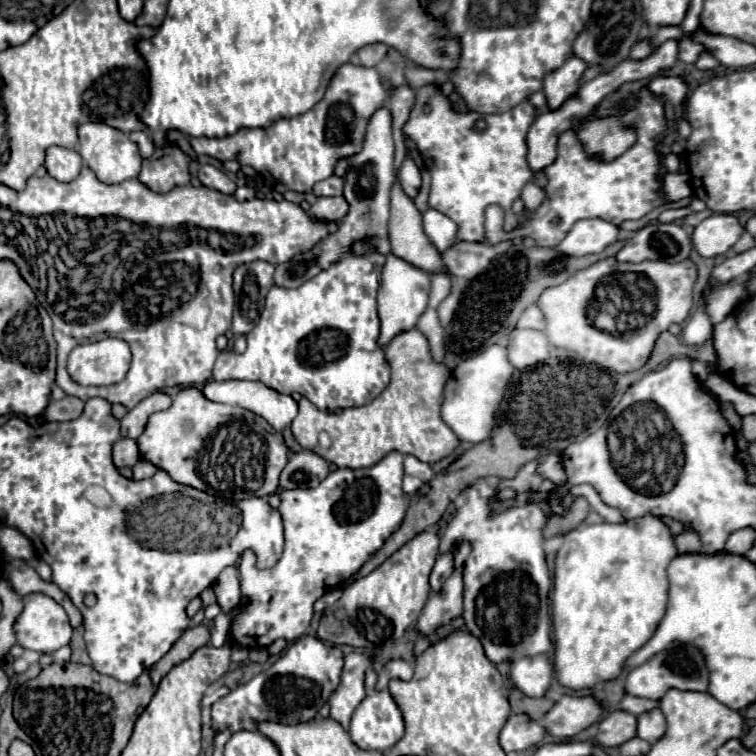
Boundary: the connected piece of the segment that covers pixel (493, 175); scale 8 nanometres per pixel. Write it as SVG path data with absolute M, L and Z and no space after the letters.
M427 85L417 91L405 135L417 145L423 163L431 173L429 207L457 223L461 241L483 241L483 211L491 203L503 207L505 231L511 231L517 225L517 215L511 211L511 205L521 197L523 185L533 177L527 163L525 135L535 121L535 115L535 107L529 101L499 115L479 115L473 111L455 113L439 87Z

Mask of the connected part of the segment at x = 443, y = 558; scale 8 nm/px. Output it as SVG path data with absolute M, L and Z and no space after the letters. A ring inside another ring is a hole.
M457 547L451 549L451 551L447 551L447 553L441 553L441 555L437 557L437 563L435 563L433 573L431 573L431 589L439 591L441 585L443 585L443 581L453 573L455 551L457 551Z

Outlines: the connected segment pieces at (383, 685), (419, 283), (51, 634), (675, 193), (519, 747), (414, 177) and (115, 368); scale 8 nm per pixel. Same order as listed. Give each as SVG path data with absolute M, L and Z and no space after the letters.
M393 659L393 661L387 661L383 665L383 669L379 671L379 679L377 679L377 685L375 689L381 691L381 689L387 689L387 683L391 679L403 679L403 681L409 681L413 677L413 667L403 661L403 659Z
M387 255L387 263L383 267L383 281L379 287L379 319L381 319L381 335L379 335L379 345L387 345L397 333L409 331L415 327L417 319L425 313L427 301L429 301L429 289L431 289L431 275L409 265L407 261Z
M29 593L23 597L23 609L15 619L15 637L19 647L37 653L53 653L71 641L71 633L73 629L69 625L69 617L57 601L43 593Z
M667 173L663 177L663 191L669 197L669 201L679 201L683 197L691 195L691 185L689 185L689 173Z
M525 713L509 715L505 727L499 733L499 743L505 753L509 751L523 751L531 745L541 743L545 735L545 727L533 719L529 719Z
M405 157L403 159L403 165L399 167L399 183L401 183L401 189L413 199L419 191L419 185L421 185L421 173L415 165L415 161L411 157Z
M107 337L77 345L67 359L67 371L81 385L119 383L131 365L131 351L123 339Z

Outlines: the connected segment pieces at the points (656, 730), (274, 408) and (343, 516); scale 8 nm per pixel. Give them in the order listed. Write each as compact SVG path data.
M651 709L647 713L641 713L639 717L639 725L637 725L637 735L645 741L649 741L651 745L655 741L659 741L665 733L665 717L661 713L661 709Z
M211 381L203 387L203 393L211 401L239 405L261 415L275 431L283 431L297 413L289 395L281 395L259 381Z
M391 451L379 463L367 469L335 469L315 489L281 491L281 503L277 509L285 523L285 551L279 563L271 569L257 569L255 559L241 559L241 601L237 605L237 615L229 625L229 639L233 641L233 645L243 649L261 649L271 645L279 637L293 643L299 635L303 635L313 617L313 603L323 593L339 589L341 583L353 577L361 569L361 565L367 563L383 547L383 541L387 541L387 537L403 523L407 503L403 497L401 479L403 455Z

